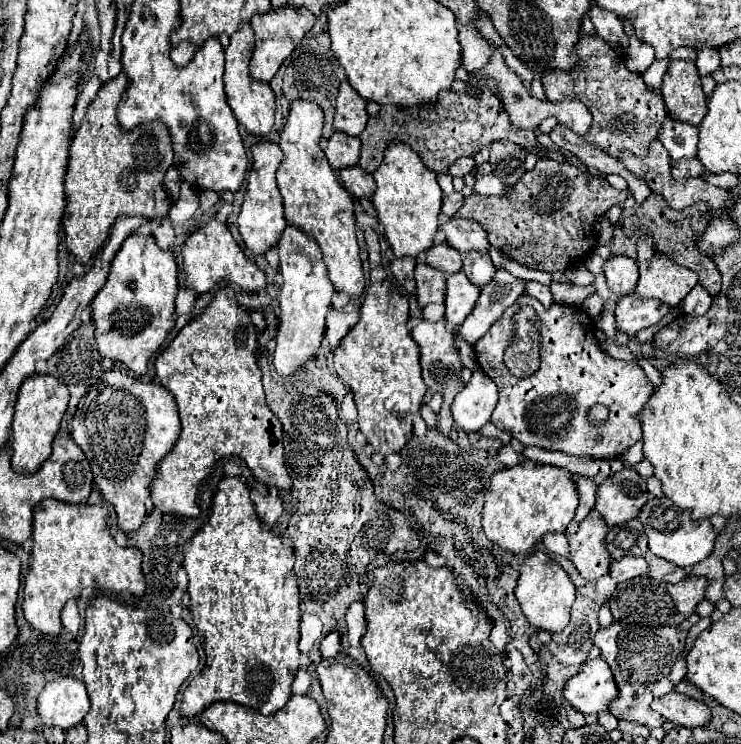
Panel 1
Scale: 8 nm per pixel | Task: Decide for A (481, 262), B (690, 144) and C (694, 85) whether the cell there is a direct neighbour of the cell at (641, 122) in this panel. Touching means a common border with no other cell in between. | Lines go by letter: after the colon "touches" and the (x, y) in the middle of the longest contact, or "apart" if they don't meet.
A: apart
B: touches (660, 127)
C: touches (663, 101)

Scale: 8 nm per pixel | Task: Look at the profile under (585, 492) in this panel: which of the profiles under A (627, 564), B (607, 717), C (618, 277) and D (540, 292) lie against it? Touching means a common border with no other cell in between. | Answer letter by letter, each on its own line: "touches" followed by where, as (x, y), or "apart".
A: apart
B: apart
C: apart
D: apart

